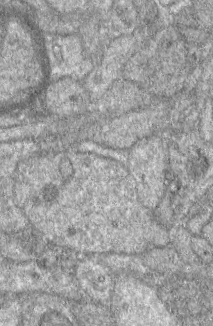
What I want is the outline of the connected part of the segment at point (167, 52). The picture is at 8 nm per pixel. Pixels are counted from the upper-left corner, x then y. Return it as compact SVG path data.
M169 24L150 37L126 63L123 78L137 84L159 99L172 99L185 86L191 65L187 60L187 43L174 24Z

